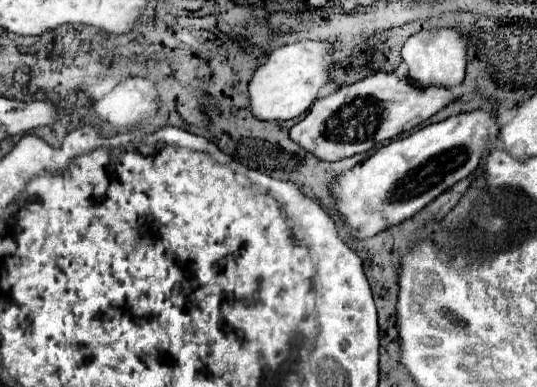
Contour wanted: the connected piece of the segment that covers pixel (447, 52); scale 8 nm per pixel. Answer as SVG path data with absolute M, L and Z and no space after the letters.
M450 28L422 30L410 36L408 42L402 46L402 60L406 64L406 76L420 88L428 88L428 86L452 88L462 84L464 80L466 40L460 38L456 30L450 30Z

